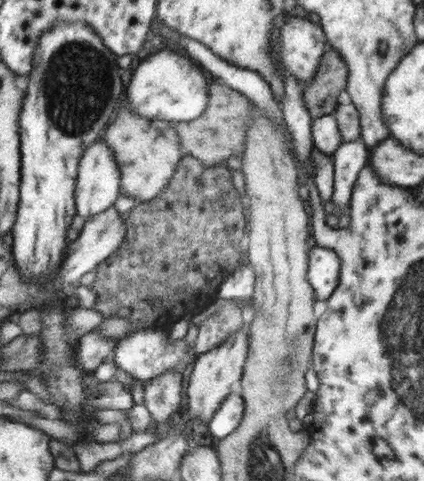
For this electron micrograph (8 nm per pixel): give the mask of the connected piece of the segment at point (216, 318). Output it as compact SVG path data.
M225 303L199 323L199 336L195 346L197 356L221 346L227 338L243 328L241 307L242 304L239 303Z

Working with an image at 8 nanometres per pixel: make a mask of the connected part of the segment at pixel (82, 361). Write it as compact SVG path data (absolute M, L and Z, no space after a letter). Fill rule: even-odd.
M93 330L81 337L81 344L77 345L77 362L83 371L94 372L103 364L104 358L115 358L119 340L104 338L99 331Z

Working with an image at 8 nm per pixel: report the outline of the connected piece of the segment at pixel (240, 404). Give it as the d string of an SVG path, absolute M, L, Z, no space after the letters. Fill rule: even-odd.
M231 393L213 416L209 435L214 441L229 436L240 424L245 414L245 399L240 394Z

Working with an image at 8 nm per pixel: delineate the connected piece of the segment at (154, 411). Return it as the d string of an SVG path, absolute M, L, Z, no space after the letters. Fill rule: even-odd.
M181 369L169 372L144 383L145 406L156 423L169 420L181 406L185 376Z

